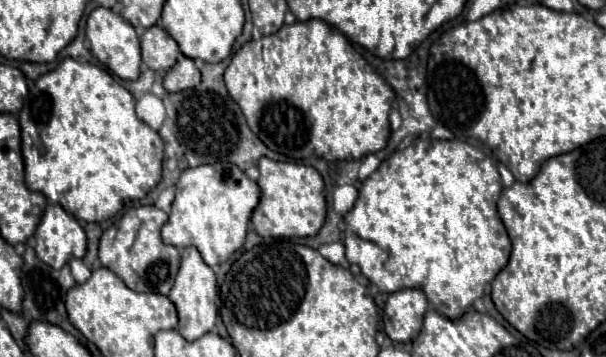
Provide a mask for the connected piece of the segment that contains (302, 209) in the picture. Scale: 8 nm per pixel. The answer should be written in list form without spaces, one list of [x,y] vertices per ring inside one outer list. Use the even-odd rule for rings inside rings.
[[[262,157],[258,161],[260,201],[252,213],[254,231],[262,237],[312,237],[326,219],[326,201],[322,195],[324,181],[309,165],[282,162]]]

